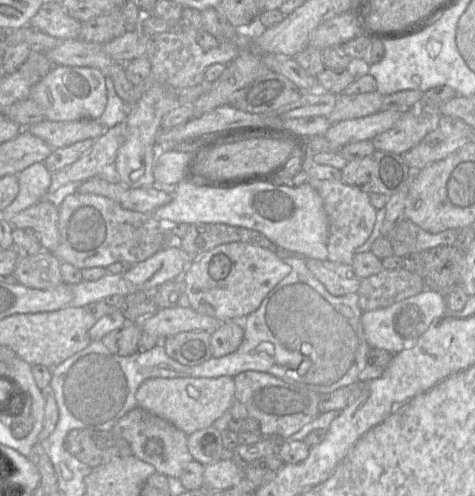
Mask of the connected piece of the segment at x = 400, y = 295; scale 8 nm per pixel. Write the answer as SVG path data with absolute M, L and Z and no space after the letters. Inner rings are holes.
M401 269L387 270L364 278L358 291L358 305L365 313L389 307L404 299L413 297L425 289L420 274Z

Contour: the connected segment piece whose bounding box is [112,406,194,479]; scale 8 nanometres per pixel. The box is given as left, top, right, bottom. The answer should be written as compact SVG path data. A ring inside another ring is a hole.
M138 406L122 416L112 431L129 443L135 457L151 464L157 473L166 477L179 479L186 466L194 460L188 450L188 435L170 422Z

